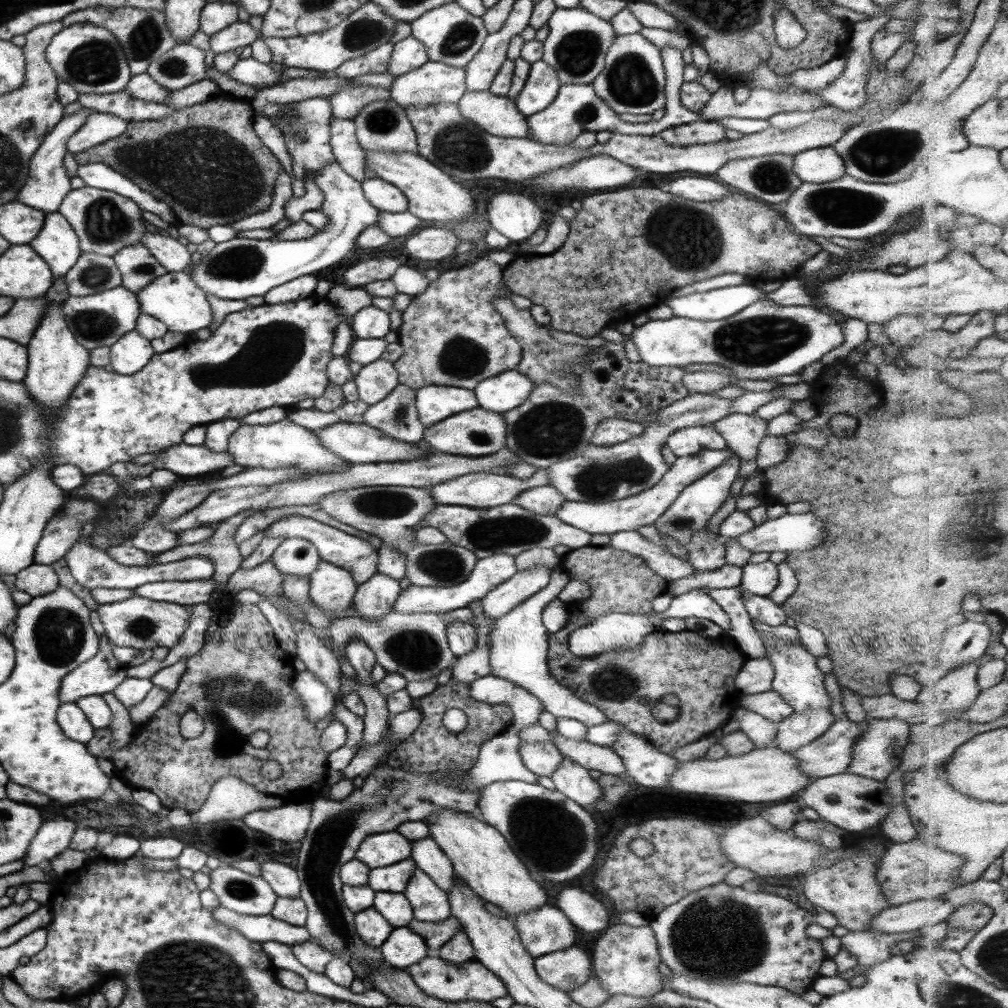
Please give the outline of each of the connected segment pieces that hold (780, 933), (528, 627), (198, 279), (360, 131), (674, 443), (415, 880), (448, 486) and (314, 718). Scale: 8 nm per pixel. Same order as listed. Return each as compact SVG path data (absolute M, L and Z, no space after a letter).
M716 884L716 886L707 886L706 888L692 891L690 894L684 895L678 902L661 910L653 920L649 920L649 927L654 931L659 954L666 967L672 974L686 974L694 979L706 981L706 983L714 983L720 985L734 985L739 982L756 983L760 986L779 986L790 992L801 995L806 990L810 990L814 981L819 978L819 970L822 962L826 959L826 954L822 950L822 942L809 937L806 934L806 927L812 923L814 916L806 909L792 904L790 900L784 900L776 894L766 894L766 892L746 892L742 888L736 886L726 886L726 884Z
M561 564L554 566L550 576L548 586L514 607L508 614L494 620L489 642L490 667L492 667L490 674L525 688L540 700L545 711L556 718L572 718L582 722L587 728L608 723L609 719L597 706L577 698L572 690L559 684L548 669L549 632L542 623L542 610L551 600L558 599L558 594L570 582L568 572Z
M337 161L326 163L322 169L314 175L316 186L324 192L324 203L321 204L321 212L326 216L327 224L312 238L307 240L254 240L248 238L232 238L225 242L216 243L216 247L206 254L193 272L189 273L190 279L205 293L218 296L221 300L246 300L250 296L264 296L272 288L281 286L290 280L300 276L316 275L320 271L330 268L332 264L340 262L353 248L356 248L358 236L369 226L377 222L379 211L372 207L364 196L361 183L350 177Z
M382 99L368 103L354 117L356 136L360 146L366 151L386 151L395 153L418 153L417 134L412 123L406 116L406 111L392 99Z
M714 425L689 426L673 432L665 444L676 457L692 456L702 450L722 450L726 440L714 429Z
M418 867L414 869L404 896L412 905L414 919L422 922L446 921L451 916L449 898L436 883Z
M537 469L537 471L527 480L519 480L520 478L512 478L505 473L470 473L464 476L456 477L450 482L442 482L437 486L430 488L430 494L434 498L436 505L446 506L468 506L476 509L488 509L495 506L507 505L514 502L515 498L530 488L538 486L549 486L548 470Z
M298 672L291 687L302 702L303 710L309 722L319 722L334 712L335 697L313 672Z

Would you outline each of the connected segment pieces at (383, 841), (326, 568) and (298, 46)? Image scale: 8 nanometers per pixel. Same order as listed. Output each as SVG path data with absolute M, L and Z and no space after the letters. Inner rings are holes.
M392 831L368 836L360 843L355 859L375 869L407 858L411 858L411 843L398 831Z
M320 560L318 568L310 574L309 597L326 612L338 612L353 602L358 584L344 568Z
M369 1L331 29L292 38L263 38L263 41L271 50L272 60L284 67L318 70L332 75L342 63L364 56L377 46L388 43L396 33L396 21L398 20L386 15L381 7Z

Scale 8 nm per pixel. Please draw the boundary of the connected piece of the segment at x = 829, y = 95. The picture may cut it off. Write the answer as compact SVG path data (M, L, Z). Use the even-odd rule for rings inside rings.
M884 16L871 17L864 19L863 21L858 21L852 25L851 37L849 40L849 46L852 48L850 54L846 54L846 66L844 71L836 81L814 91L808 91L808 94L816 94L822 102L828 102L828 104L840 108L843 111L856 110L866 101L867 91L867 79L868 79L868 69L870 69L870 63L872 63L872 49L870 49L870 44L874 34L883 28L890 18Z

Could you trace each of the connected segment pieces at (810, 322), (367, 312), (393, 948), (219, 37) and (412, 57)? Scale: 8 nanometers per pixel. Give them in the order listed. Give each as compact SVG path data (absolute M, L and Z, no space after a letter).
M762 297L724 320L701 321L673 316L668 320L649 320L640 326L634 326L630 336L640 352L642 362L656 367L682 367L691 364L720 364L734 372L736 379L764 380L772 376L798 374L812 362L820 361L825 354L845 342L842 327L836 318L821 312L812 305L782 306L768 297Z
M374 305L360 309L349 318L350 327L355 339L380 338L384 339L392 328L389 314Z
M410 927L394 929L388 940L378 949L384 962L400 970L408 969L430 955L424 938L414 933Z
M236 21L210 37L210 48L214 54L234 51L238 46L249 46L256 39L262 38L248 22Z
M408 36L395 43L388 72L397 77L420 68L428 61L428 48L416 38Z

